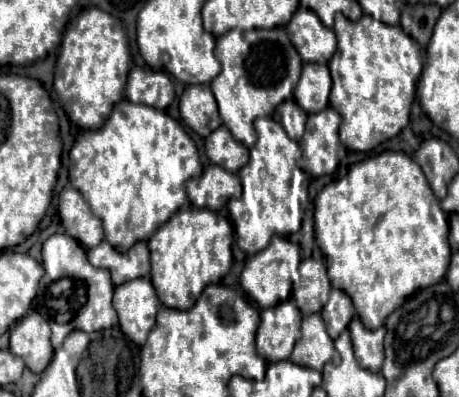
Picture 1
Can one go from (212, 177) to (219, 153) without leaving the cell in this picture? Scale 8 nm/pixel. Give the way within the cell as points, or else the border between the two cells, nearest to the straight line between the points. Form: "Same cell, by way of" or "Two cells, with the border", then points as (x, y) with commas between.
Two cells, with the border (212, 165), (221, 166), (221, 168), (224, 168), (229, 172), (238, 173)

